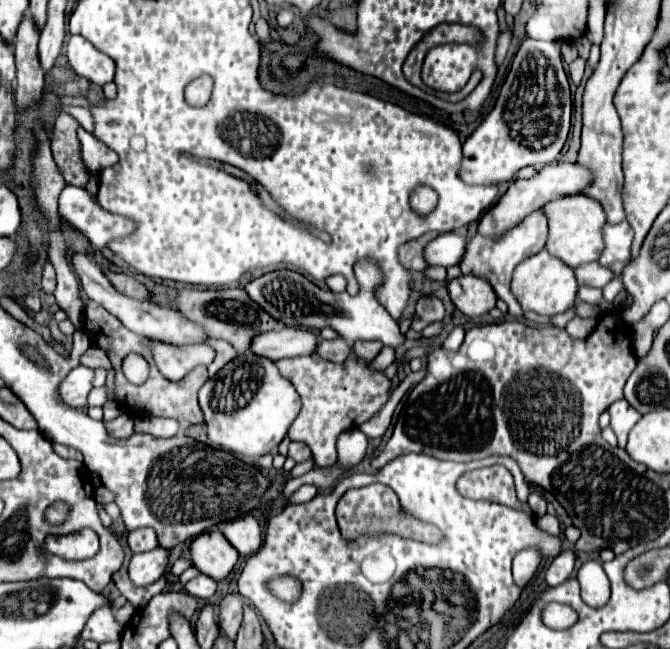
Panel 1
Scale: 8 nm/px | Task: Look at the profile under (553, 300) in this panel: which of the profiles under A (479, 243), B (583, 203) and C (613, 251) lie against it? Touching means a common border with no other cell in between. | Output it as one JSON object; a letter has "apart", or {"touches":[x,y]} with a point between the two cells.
{"A":{"touches":[512,276]},"B":{"touches":[559,258]},"C":"apart"}

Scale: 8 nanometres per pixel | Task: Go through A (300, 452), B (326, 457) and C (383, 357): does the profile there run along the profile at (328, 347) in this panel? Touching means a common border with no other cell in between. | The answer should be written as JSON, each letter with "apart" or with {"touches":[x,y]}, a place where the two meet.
{"A":"apart","B":{"touches":[331,360]},"C":"apart"}

